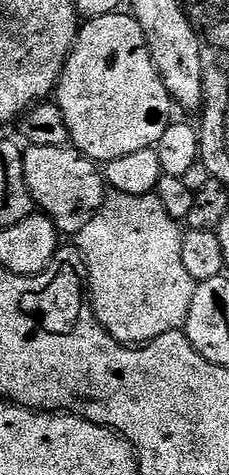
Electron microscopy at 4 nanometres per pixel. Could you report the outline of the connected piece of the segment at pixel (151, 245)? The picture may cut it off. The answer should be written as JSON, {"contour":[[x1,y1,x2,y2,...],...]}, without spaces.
{"contour":[[110,192,105,198,105,202,99,207,95,219,83,227,75,235,75,244,81,251,84,272,87,274,87,297,93,306,93,313,97,316,97,322,108,331,118,343,130,347,144,347,149,342,159,339,159,335,167,335,184,330,187,323,187,315,191,311,191,299,195,299,195,291,198,282,191,279,187,267,183,267,183,229,171,215,167,215,167,210,163,203,153,193,147,195,123,195,122,193]]}

